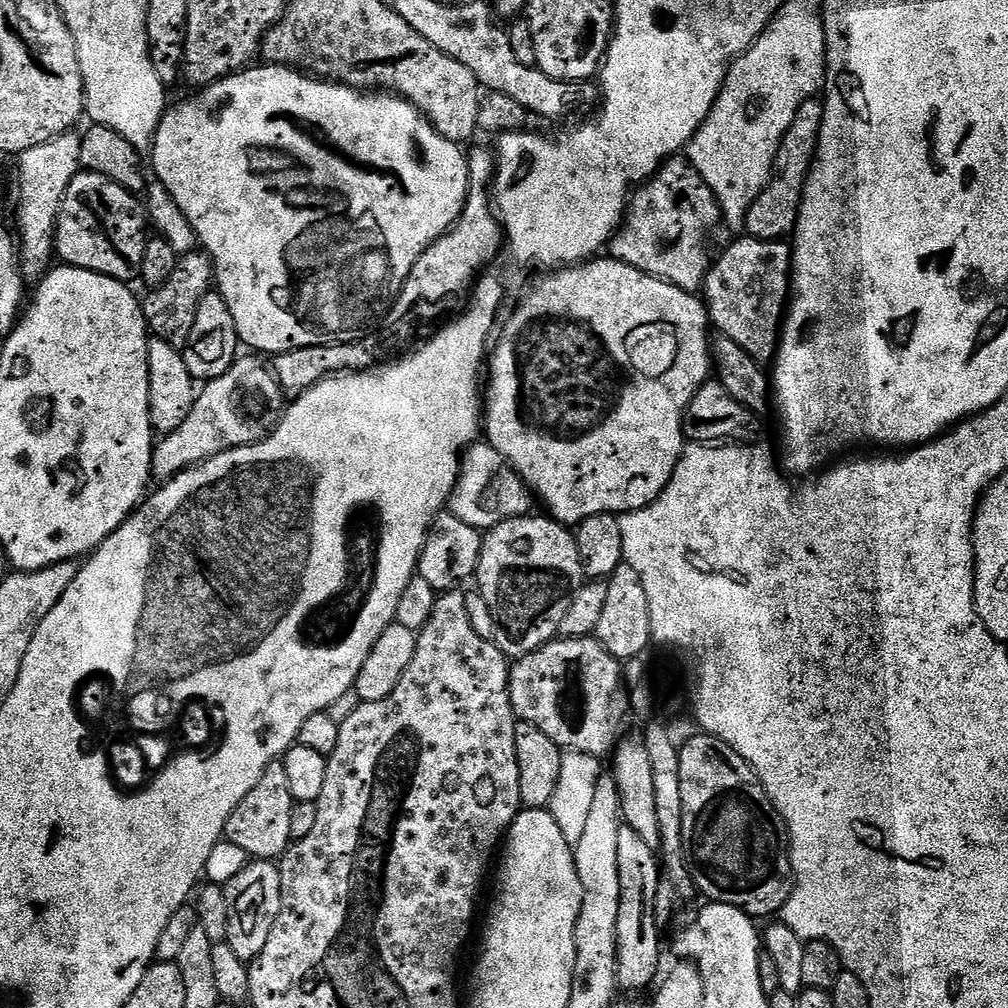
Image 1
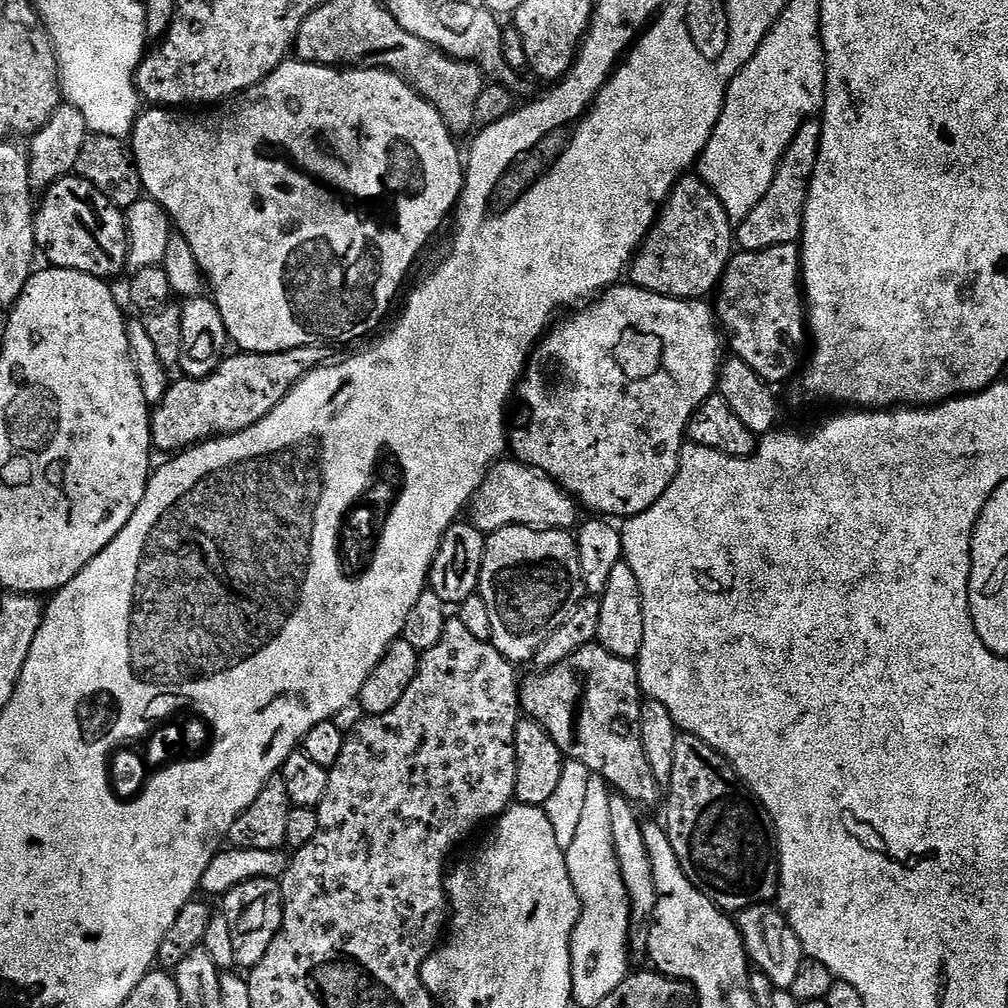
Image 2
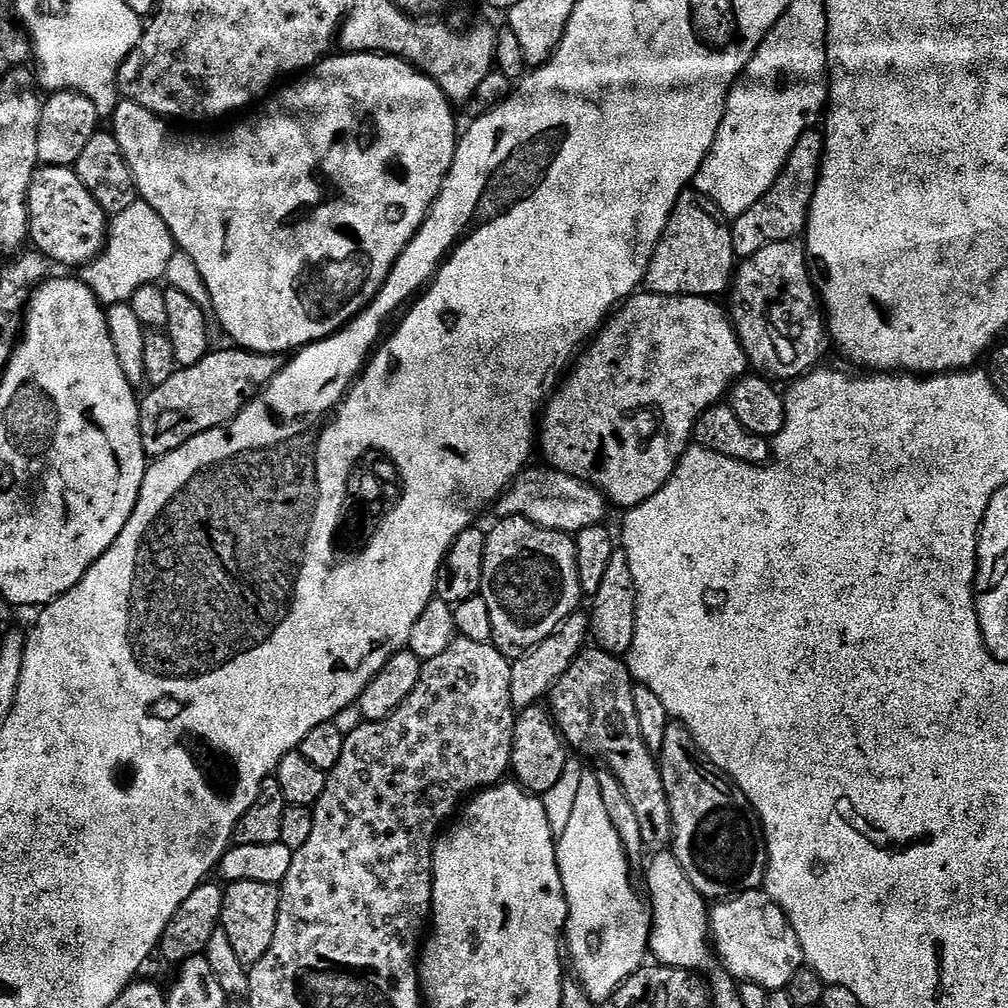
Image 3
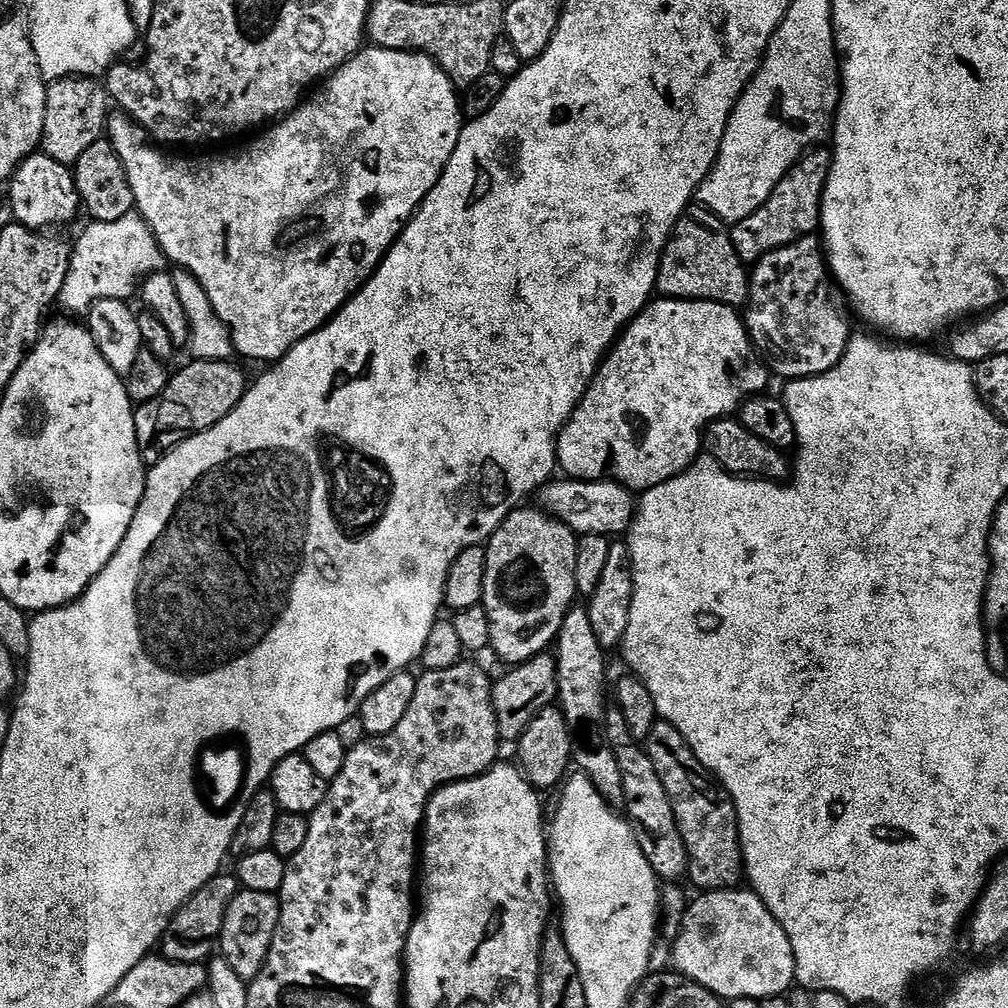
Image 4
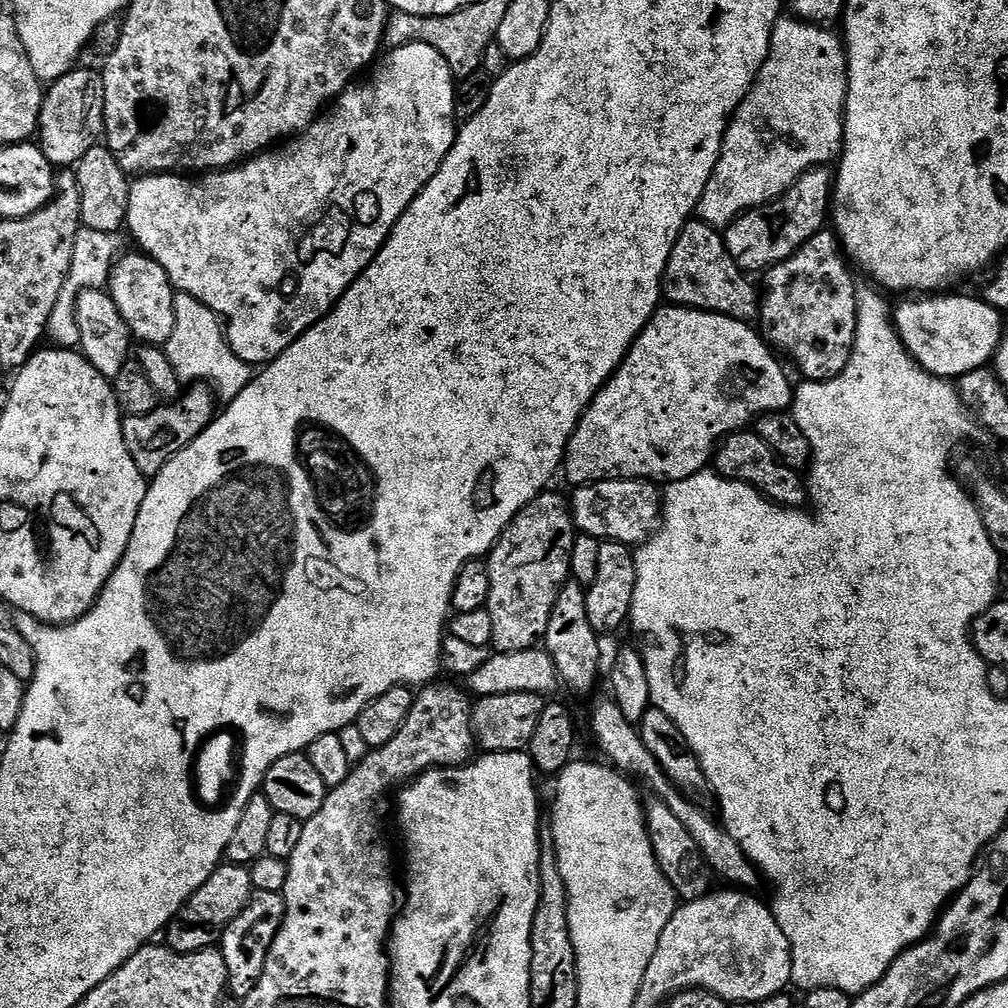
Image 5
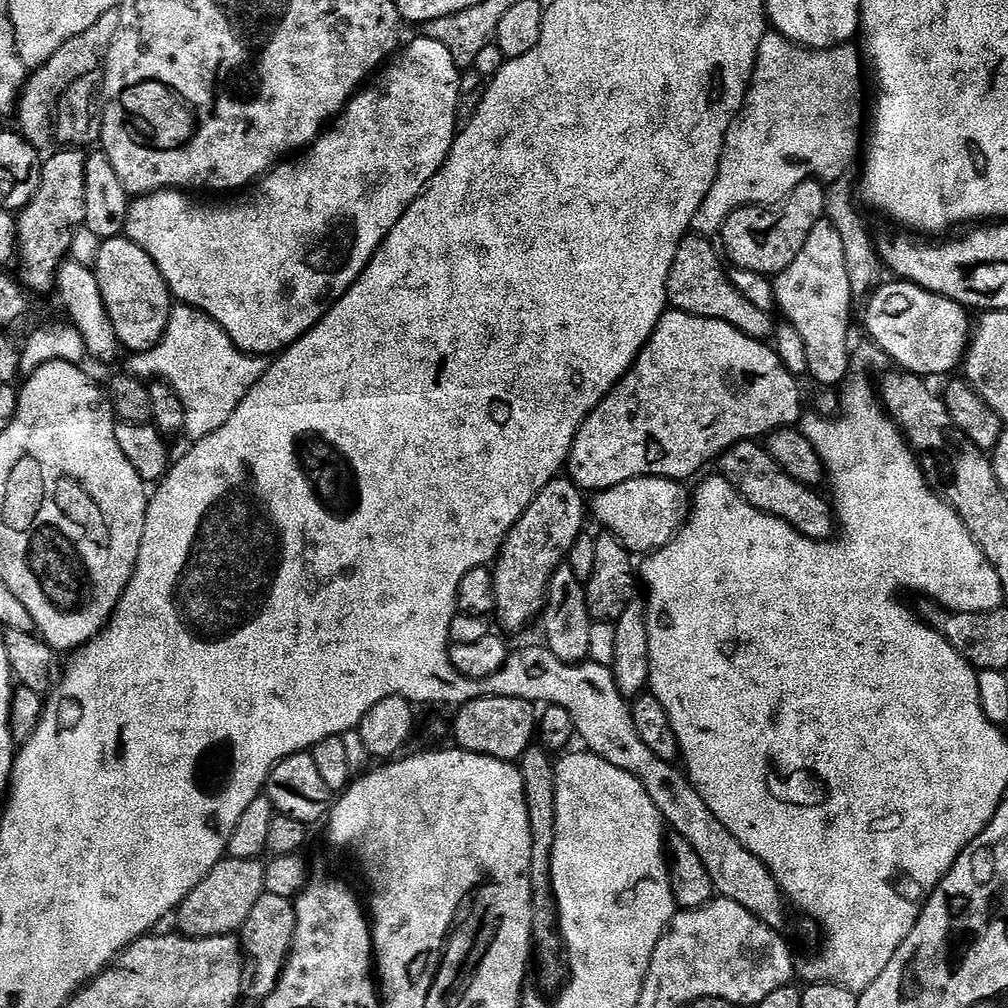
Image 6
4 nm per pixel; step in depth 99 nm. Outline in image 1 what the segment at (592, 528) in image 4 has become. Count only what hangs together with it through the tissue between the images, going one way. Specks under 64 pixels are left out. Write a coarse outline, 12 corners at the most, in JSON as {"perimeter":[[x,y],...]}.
{"perimeter":[[487,442],[463,453],[452,515],[487,530],[533,511],[533,493]]}

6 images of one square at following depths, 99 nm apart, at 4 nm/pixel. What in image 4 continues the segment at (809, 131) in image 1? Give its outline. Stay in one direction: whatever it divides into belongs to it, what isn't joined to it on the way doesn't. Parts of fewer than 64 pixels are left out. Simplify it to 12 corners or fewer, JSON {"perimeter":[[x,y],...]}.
{"perimeter":[[817,146],[750,218],[731,225],[744,265],[811,236],[831,165]]}

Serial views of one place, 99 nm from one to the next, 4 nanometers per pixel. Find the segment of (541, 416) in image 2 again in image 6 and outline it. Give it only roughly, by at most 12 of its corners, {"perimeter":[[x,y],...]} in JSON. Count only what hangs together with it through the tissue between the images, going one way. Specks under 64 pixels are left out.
{"perimeter":[[665,311],[567,479],[684,482],[802,420],[765,341]]}

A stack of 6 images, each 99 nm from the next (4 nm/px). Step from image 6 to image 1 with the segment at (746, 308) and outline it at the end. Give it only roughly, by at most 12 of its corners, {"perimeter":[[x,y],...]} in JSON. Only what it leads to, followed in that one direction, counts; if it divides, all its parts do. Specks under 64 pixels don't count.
{"perimeter":[[685,157],[633,191],[611,259],[699,293],[720,207]]}

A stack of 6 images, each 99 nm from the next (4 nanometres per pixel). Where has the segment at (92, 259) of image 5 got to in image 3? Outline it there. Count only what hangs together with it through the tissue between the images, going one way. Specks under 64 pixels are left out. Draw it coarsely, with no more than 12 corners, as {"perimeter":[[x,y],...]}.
{"perimeter":[[138,198],[78,276],[102,304],[163,281],[177,250]]}

